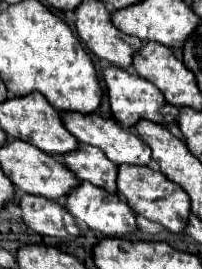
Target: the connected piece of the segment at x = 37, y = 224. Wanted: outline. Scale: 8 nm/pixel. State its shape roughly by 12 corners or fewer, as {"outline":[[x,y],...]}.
{"outline":[[25,193],[25,225],[63,239],[79,235],[61,201]]}

